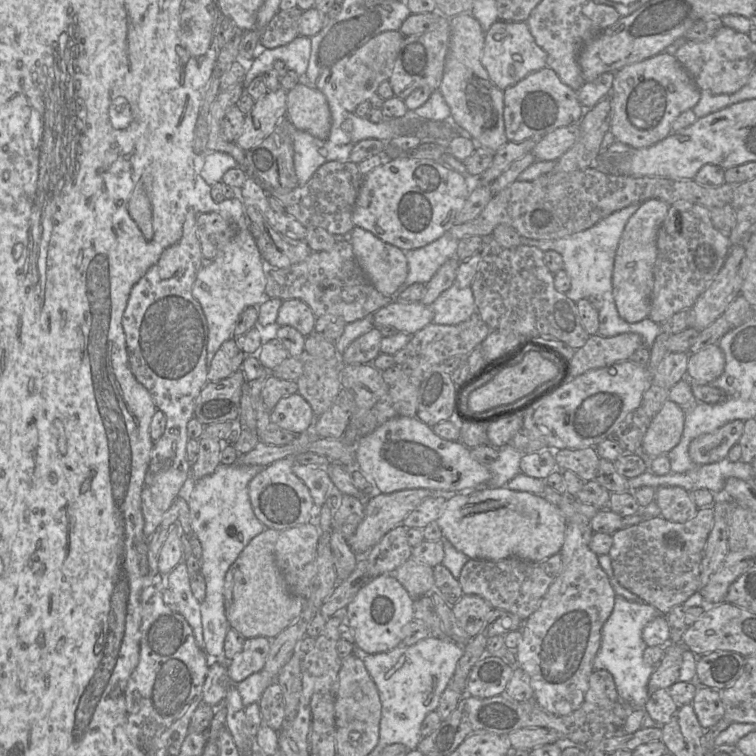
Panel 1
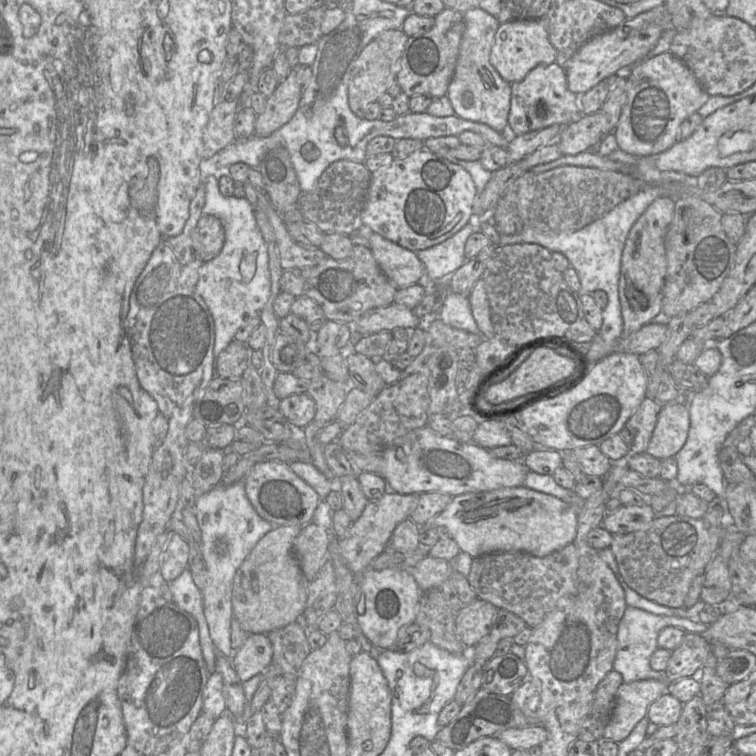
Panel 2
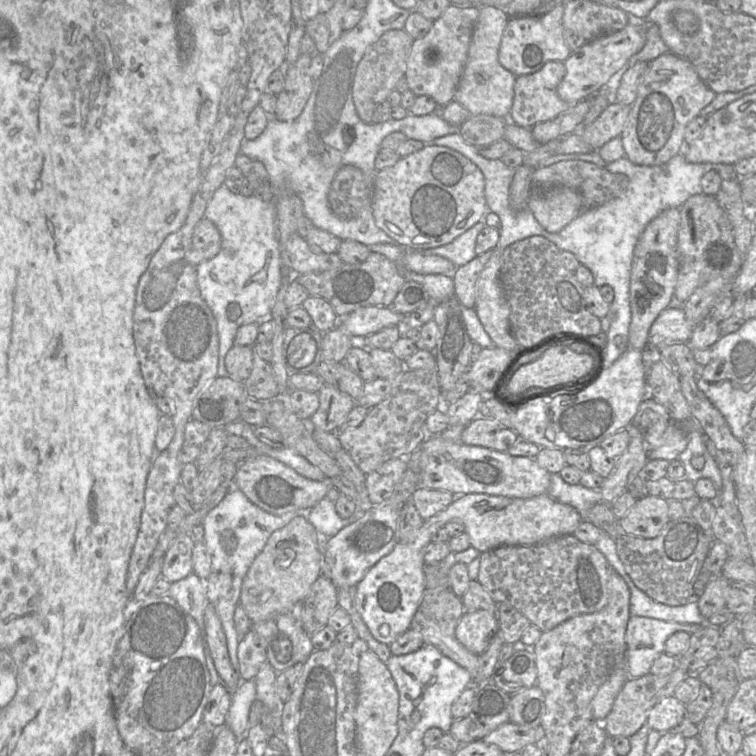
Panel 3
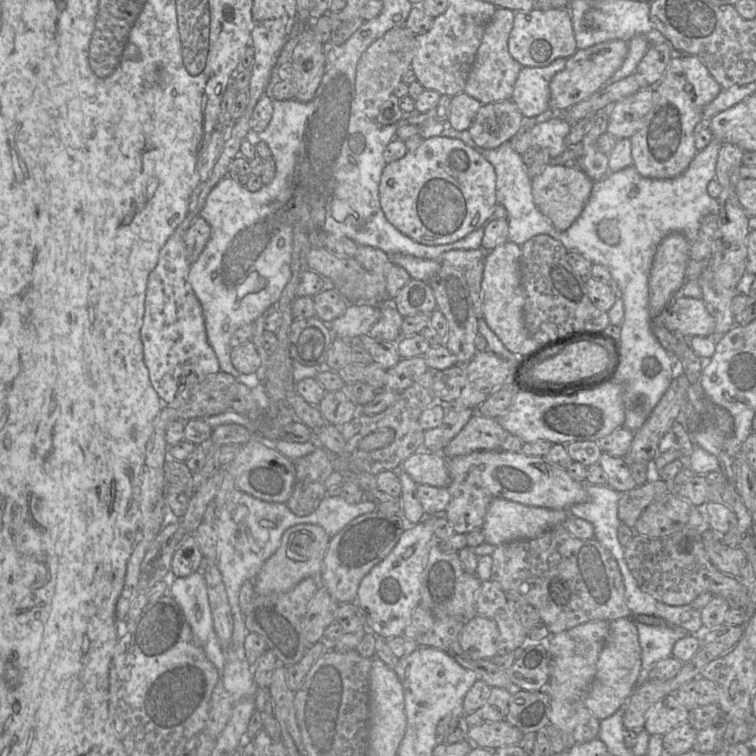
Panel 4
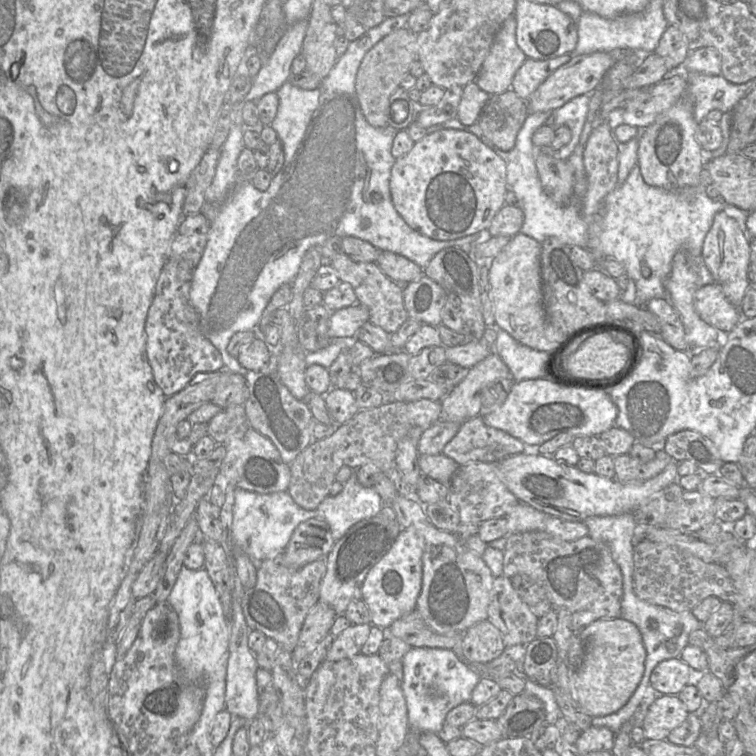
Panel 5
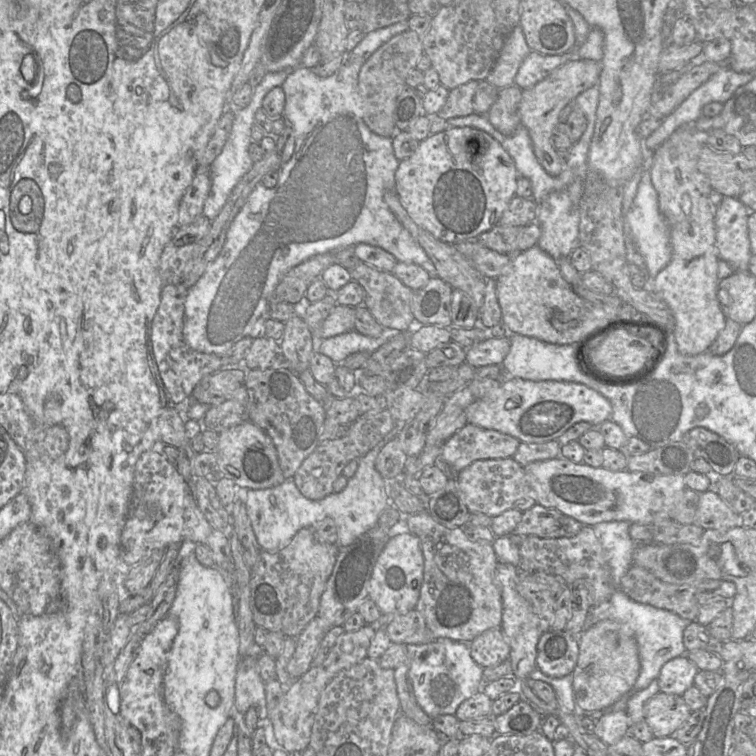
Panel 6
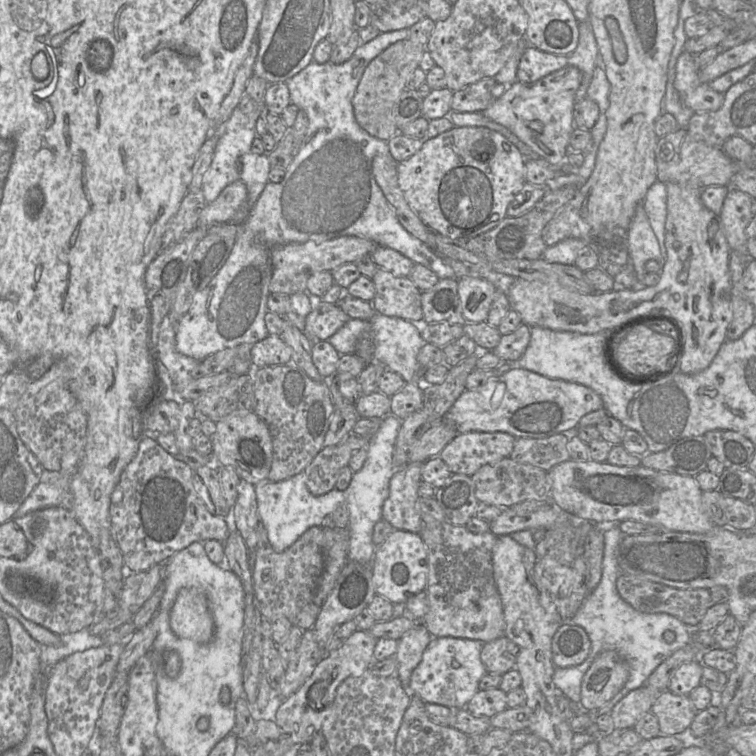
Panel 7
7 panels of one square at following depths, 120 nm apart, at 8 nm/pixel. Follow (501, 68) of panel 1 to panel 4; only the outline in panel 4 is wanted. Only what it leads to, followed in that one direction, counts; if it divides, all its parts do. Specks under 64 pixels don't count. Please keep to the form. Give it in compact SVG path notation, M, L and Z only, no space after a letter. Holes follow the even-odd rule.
M534 8L529 12L515 12L508 50L523 67L545 67L558 58L571 57L577 49L569 8Z

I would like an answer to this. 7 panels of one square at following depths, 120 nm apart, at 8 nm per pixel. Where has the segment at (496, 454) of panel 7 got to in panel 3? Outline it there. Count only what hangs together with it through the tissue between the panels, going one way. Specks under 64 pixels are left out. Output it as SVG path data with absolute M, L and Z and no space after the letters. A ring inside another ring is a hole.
M473 419L463 430L460 442L507 452L520 440L518 434L492 419Z

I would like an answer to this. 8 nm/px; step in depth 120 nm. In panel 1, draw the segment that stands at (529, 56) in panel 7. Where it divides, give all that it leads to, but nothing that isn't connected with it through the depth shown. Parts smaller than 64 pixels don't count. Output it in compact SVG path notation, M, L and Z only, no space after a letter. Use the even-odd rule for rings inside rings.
M544 68L530 73L517 84L504 91L504 125L508 141L522 142L529 138L540 138L545 134L572 124L579 124L585 114L585 108L578 100L578 94L571 87L561 81L557 73L551 68Z

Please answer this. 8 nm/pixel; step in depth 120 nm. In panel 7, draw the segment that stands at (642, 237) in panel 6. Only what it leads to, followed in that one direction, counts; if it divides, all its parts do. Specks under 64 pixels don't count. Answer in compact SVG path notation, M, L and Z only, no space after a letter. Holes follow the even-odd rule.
M655 181L642 201L650 226L658 241L663 258L666 257L665 222L667 216L667 194L665 184Z

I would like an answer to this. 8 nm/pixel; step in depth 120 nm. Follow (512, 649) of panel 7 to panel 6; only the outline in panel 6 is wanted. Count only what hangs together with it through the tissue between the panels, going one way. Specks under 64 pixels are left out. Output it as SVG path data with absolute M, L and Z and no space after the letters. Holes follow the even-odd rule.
M500 627L482 632L468 644L473 660L483 668L509 659L510 644Z

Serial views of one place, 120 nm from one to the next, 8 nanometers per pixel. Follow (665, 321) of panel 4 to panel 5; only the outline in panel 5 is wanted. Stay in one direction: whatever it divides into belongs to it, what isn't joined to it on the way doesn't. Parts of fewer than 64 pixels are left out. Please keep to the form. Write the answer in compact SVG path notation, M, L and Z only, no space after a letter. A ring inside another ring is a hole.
M715 282L698 287L693 303L699 317L723 336L743 319L740 309L727 300L722 287Z

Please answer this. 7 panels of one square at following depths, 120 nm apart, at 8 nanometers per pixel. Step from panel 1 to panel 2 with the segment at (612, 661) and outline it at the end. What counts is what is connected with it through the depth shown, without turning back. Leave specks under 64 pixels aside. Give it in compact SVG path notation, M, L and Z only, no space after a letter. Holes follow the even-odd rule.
M631 606L626 607L618 627L618 648L613 663L613 670L621 674L623 683L648 679L666 680L665 672L658 672L651 668L650 658L658 648L657 637L659 632L669 626L683 629L686 633L702 634L709 625L687 618L656 615Z

